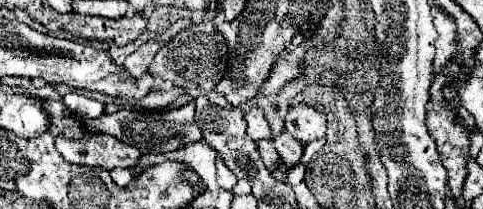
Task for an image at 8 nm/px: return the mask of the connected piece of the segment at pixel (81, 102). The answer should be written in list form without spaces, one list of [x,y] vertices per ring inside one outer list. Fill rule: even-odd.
[[[71,92],[63,96],[63,102],[69,106],[69,110],[73,110],[73,114],[81,116],[81,118],[97,118],[103,114],[103,104],[97,100],[91,100],[83,94]]]

